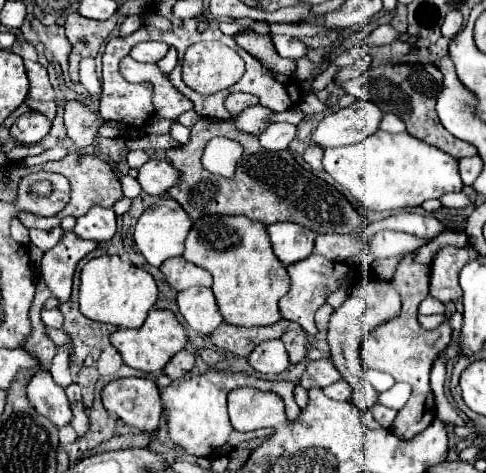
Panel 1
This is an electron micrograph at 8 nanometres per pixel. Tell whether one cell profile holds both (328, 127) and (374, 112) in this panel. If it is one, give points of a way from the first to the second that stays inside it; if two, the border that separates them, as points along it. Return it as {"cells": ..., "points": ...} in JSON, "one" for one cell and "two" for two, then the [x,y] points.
{"cells":"one","points":[[351,121]]}

